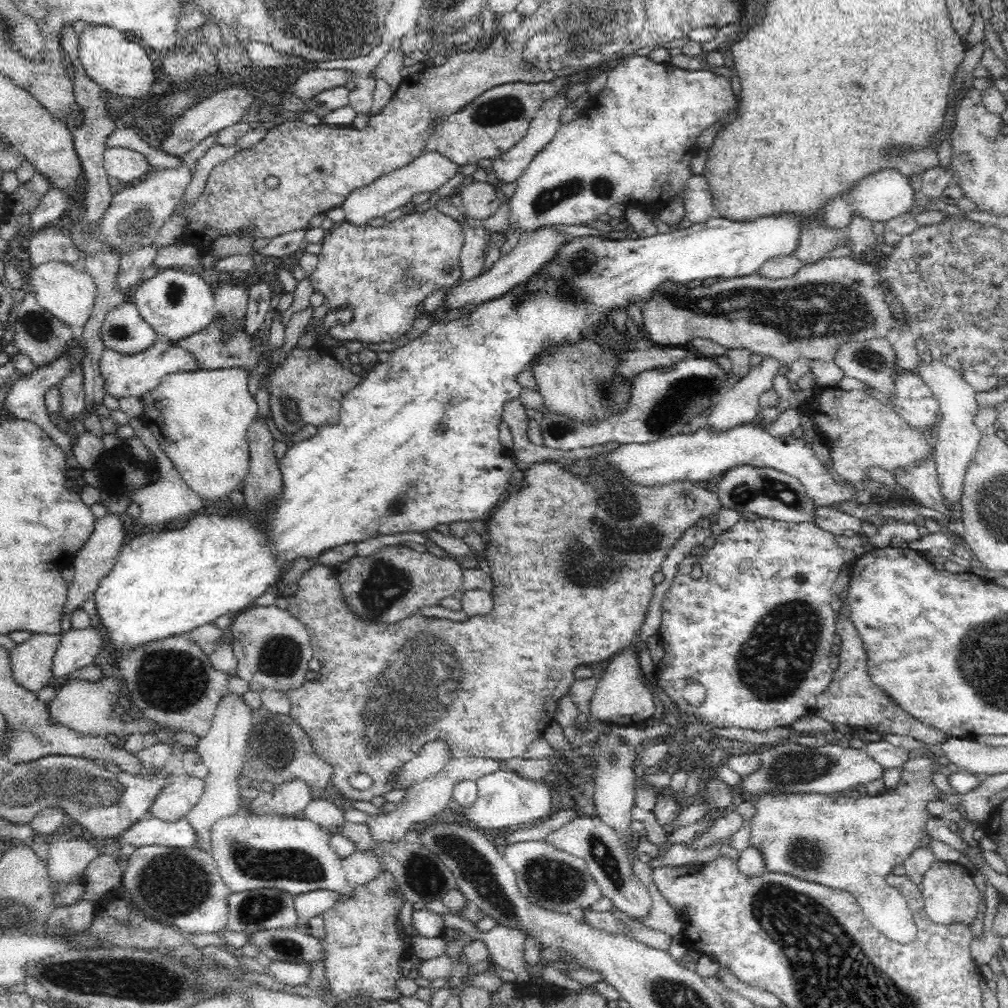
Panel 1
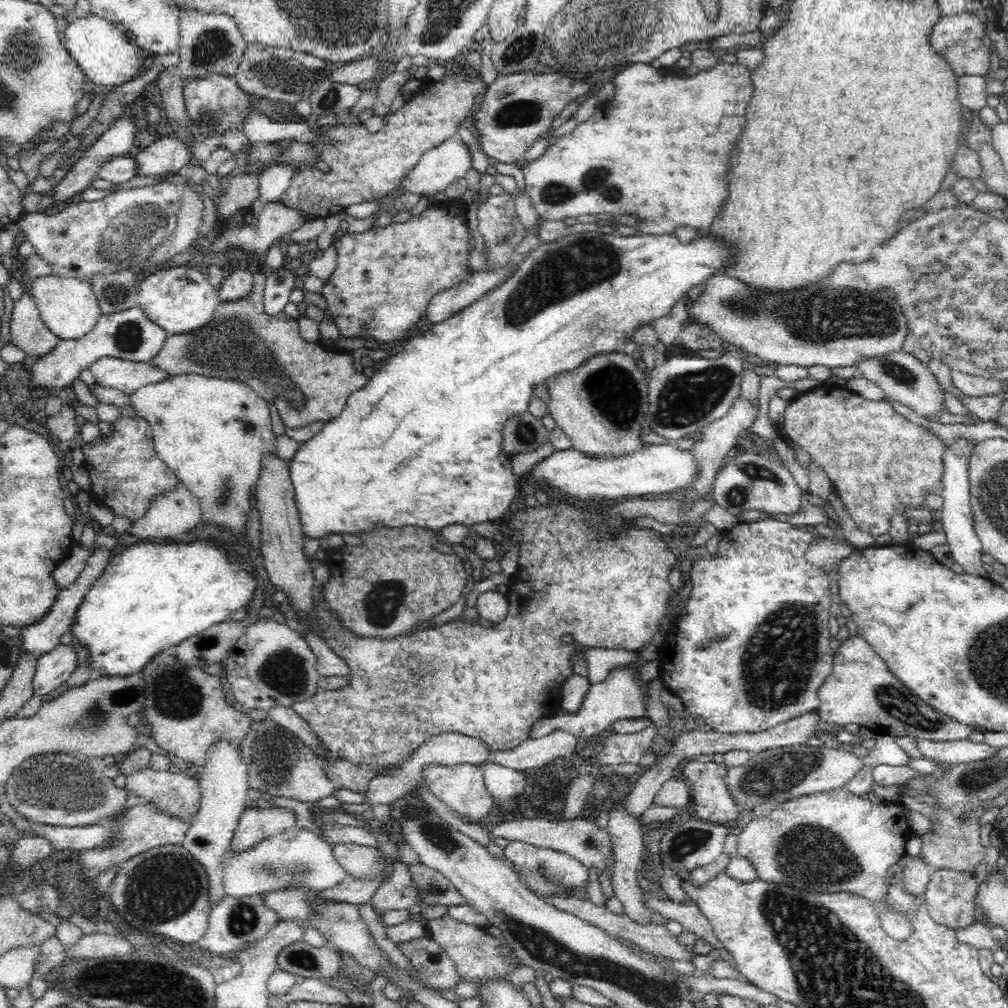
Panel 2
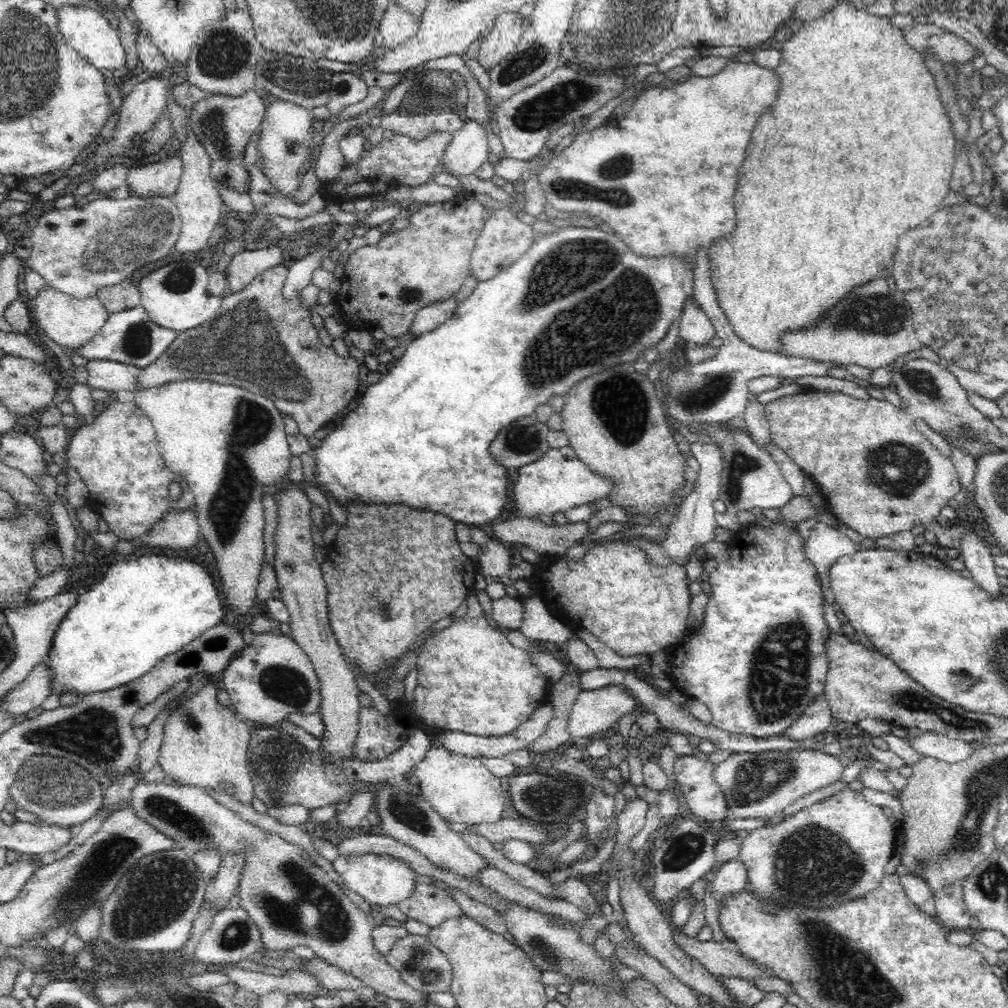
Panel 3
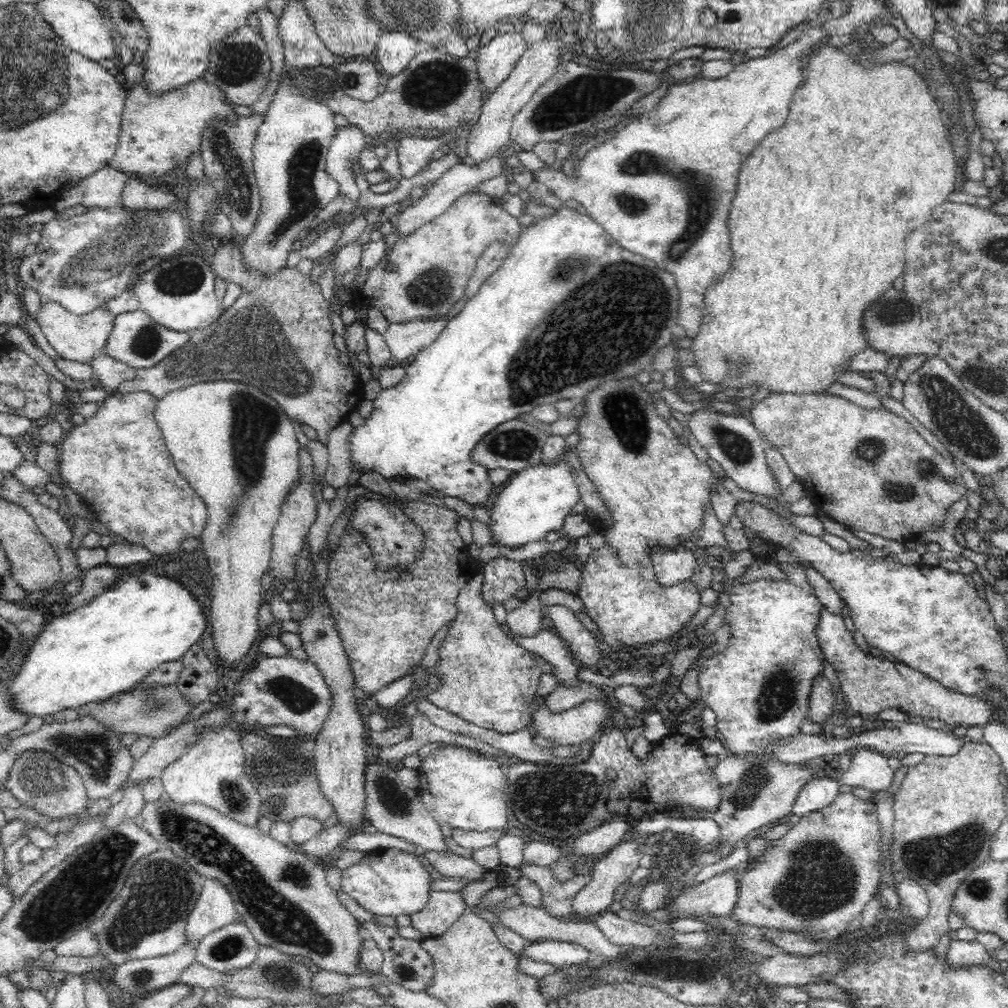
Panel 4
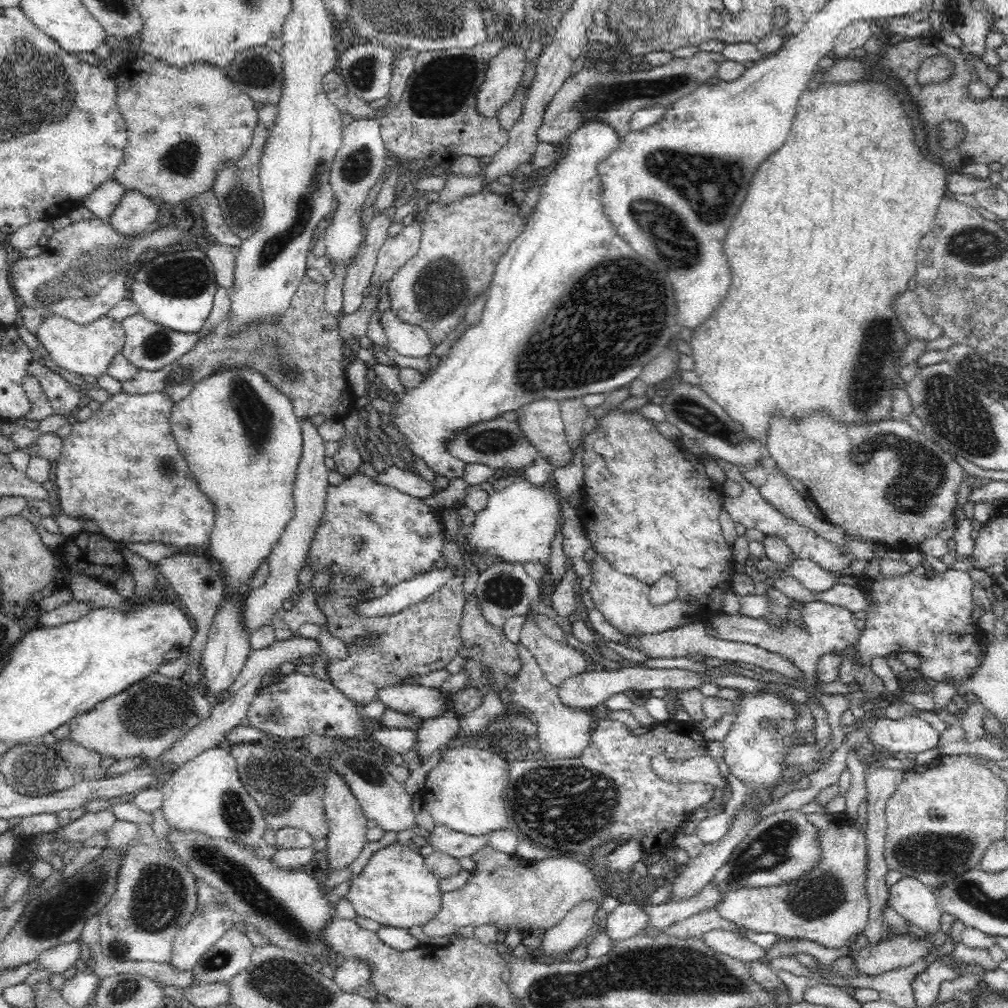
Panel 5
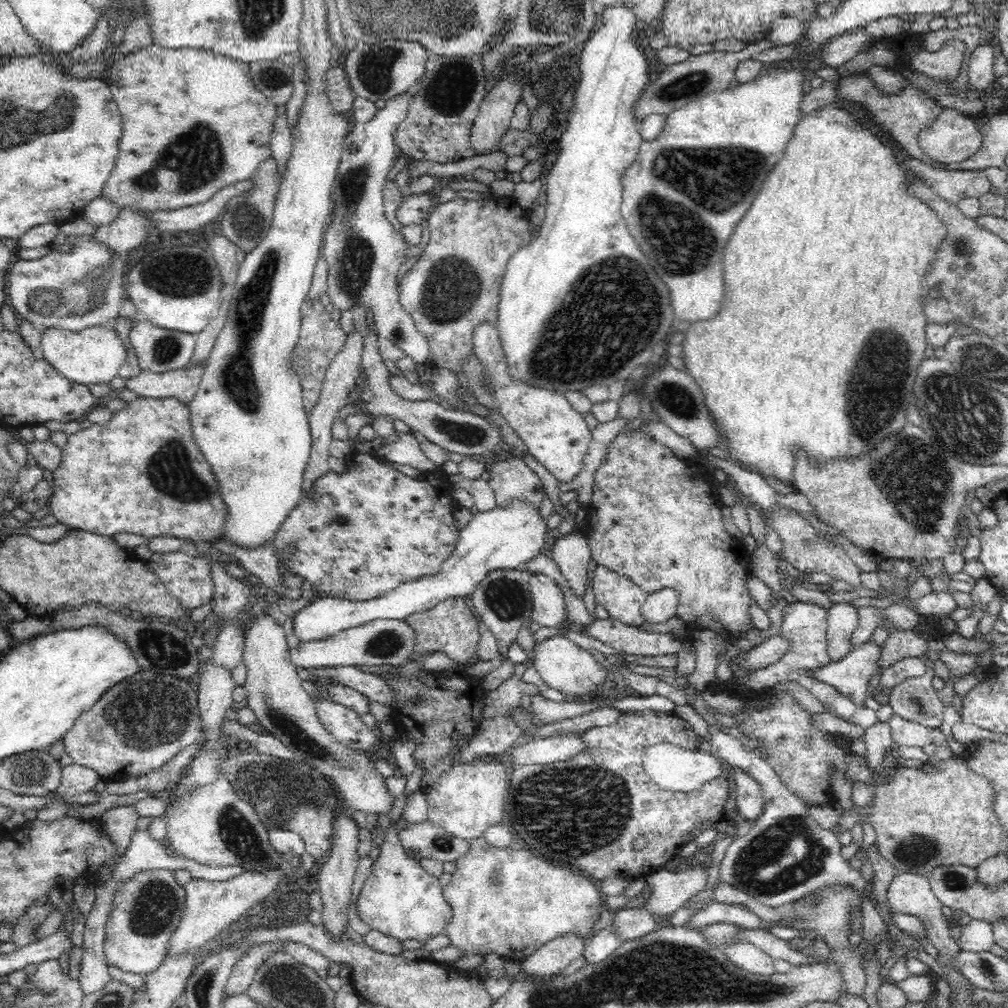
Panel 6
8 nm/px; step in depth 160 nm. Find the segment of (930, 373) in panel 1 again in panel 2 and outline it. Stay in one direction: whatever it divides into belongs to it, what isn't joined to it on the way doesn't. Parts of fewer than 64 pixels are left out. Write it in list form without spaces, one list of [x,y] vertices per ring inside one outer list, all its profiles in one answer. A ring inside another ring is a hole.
[[[954,441],[943,452],[943,475],[941,493],[944,498],[942,517],[940,521],[947,536],[949,554],[962,566],[964,572],[974,577],[990,579],[989,572],[984,569],[983,546],[974,530],[973,515],[971,514],[971,492],[969,483],[969,460],[972,445],[968,441]]]

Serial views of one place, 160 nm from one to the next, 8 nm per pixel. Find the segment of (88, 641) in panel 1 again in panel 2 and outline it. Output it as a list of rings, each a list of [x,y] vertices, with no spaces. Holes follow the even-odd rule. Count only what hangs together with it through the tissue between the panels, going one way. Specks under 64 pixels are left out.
[[[72,646],[54,647],[52,652],[37,660],[32,680],[32,696],[56,695],[65,687],[66,680],[76,668],[76,652]]]

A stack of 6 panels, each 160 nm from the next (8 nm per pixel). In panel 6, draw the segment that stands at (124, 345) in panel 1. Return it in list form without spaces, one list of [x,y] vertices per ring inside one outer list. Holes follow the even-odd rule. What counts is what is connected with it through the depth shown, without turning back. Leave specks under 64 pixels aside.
[[[146,319],[135,322],[129,339],[141,370],[156,374],[186,367],[196,346],[195,335],[163,329]]]

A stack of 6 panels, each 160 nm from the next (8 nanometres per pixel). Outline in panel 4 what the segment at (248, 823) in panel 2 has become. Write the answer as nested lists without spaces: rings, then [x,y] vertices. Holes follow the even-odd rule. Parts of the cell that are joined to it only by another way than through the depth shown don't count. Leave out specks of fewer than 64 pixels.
[[[204,879],[199,899],[186,918],[184,943],[190,943],[196,950],[205,936],[224,928],[238,917],[226,887],[220,882]]]

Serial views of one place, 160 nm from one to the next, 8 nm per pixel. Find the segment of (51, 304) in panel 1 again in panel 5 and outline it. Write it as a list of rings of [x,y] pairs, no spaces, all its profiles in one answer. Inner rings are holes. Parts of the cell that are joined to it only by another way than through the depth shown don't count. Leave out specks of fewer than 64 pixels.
[[[48,315],[37,330],[37,337],[42,351],[48,354],[58,366],[66,368],[68,372],[81,376],[88,374],[94,378],[100,378],[106,374],[111,360],[120,354],[125,340],[121,322],[108,316],[96,319],[87,325],[78,325],[70,319]]]

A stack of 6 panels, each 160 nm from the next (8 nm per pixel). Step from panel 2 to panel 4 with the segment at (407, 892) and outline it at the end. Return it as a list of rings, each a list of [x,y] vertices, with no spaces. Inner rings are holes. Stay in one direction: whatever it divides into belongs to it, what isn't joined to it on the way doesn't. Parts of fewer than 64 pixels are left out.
[[[432,891],[427,905],[411,914],[411,924],[422,933],[423,938],[439,937],[465,910],[462,892]]]

